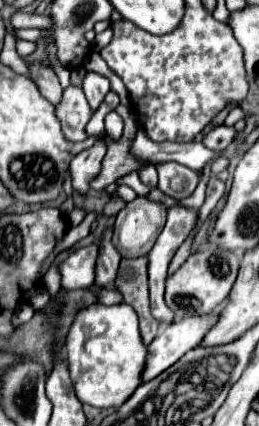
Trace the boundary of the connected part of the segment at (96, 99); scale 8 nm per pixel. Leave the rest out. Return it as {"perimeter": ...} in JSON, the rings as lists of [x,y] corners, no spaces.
{"perimeter":[[[86,71],[82,89],[84,89],[84,95],[86,95],[92,111],[96,111],[104,99],[104,95],[110,91],[110,81],[108,81],[108,77],[104,77],[96,71]]]}

